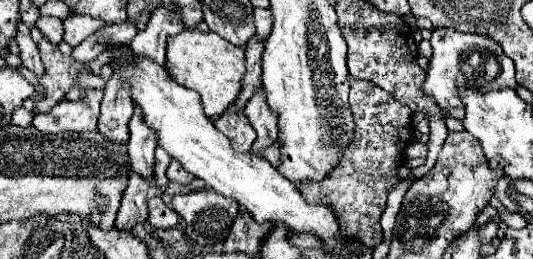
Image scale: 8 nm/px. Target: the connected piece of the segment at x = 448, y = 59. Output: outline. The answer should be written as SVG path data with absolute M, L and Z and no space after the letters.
M435 28L431 36L433 56L429 62L427 80L423 84L423 92L433 96L435 102L443 108L461 108L461 98L457 88L475 88L481 92L501 90L501 88L517 88L515 82L515 66L513 60L505 56L501 44L495 44L491 36L471 34L471 32L455 32L451 28Z

